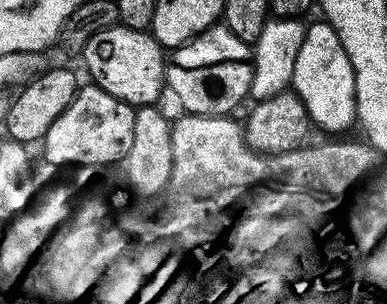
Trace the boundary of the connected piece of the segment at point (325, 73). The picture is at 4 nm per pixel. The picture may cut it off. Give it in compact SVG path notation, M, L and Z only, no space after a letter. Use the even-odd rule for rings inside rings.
M326 21L309 22L306 37L302 37L302 49L298 49L298 62L294 65L291 90L306 105L306 113L313 124L324 131L344 131L356 118L356 86L354 85L354 65L346 57L346 49Z

